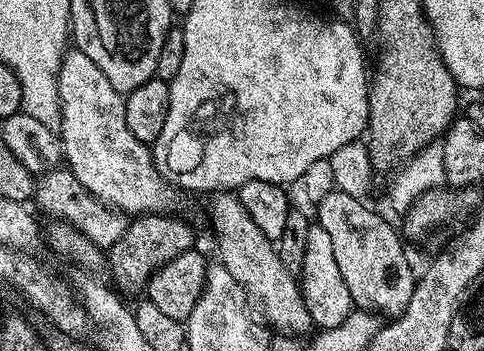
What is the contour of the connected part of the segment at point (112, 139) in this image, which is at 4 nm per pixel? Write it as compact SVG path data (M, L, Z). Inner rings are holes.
M78 49L64 52L58 73L58 97L58 134L63 162L94 197L129 217L177 210L175 207L182 198L180 188L167 183L162 173L158 173L149 144L138 141L138 137L130 133L126 125L124 95L106 81L106 73L102 73L86 53Z

